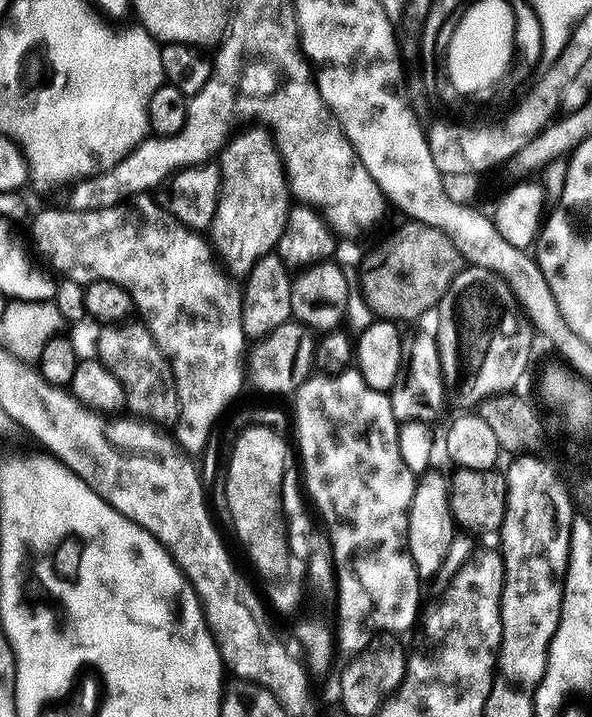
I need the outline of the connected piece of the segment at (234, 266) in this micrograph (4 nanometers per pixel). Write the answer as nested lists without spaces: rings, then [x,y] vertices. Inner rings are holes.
[[[239,134],[233,135],[219,153],[218,167],[220,197],[212,219],[210,243],[229,277],[247,278],[254,262],[273,251],[278,238],[282,238],[290,207],[288,177],[284,175],[284,162],[276,146],[250,148]]]

